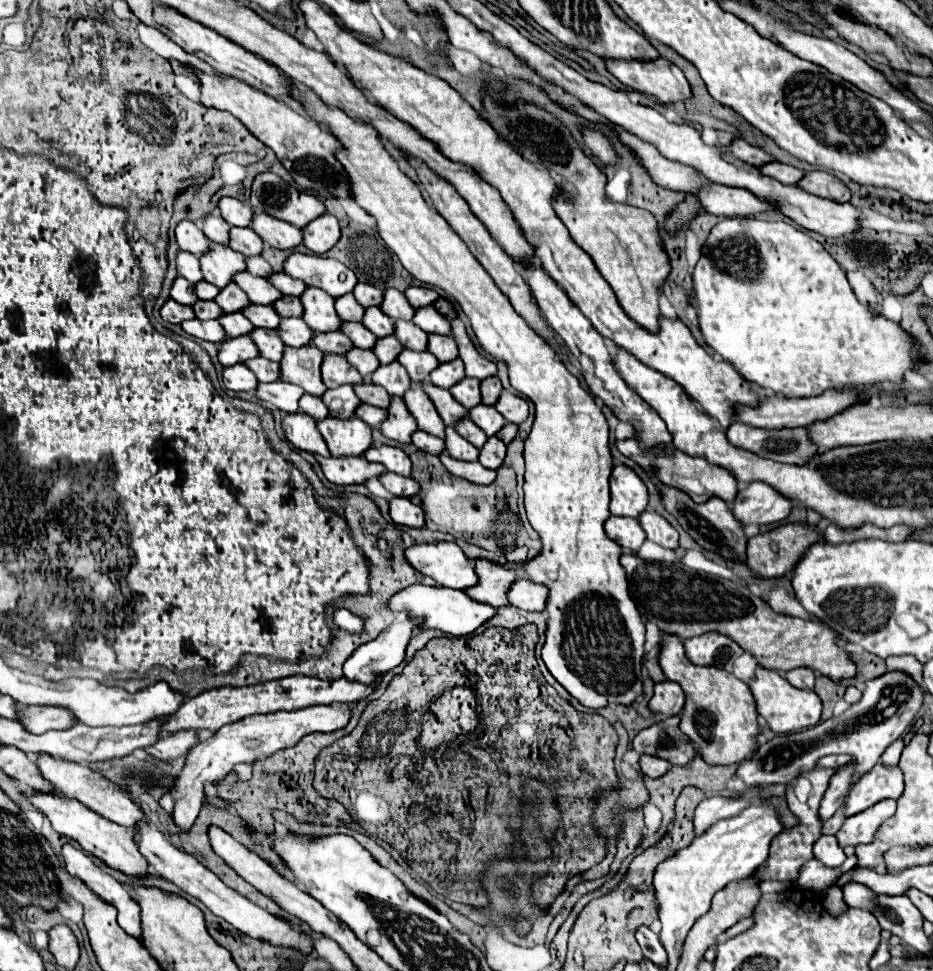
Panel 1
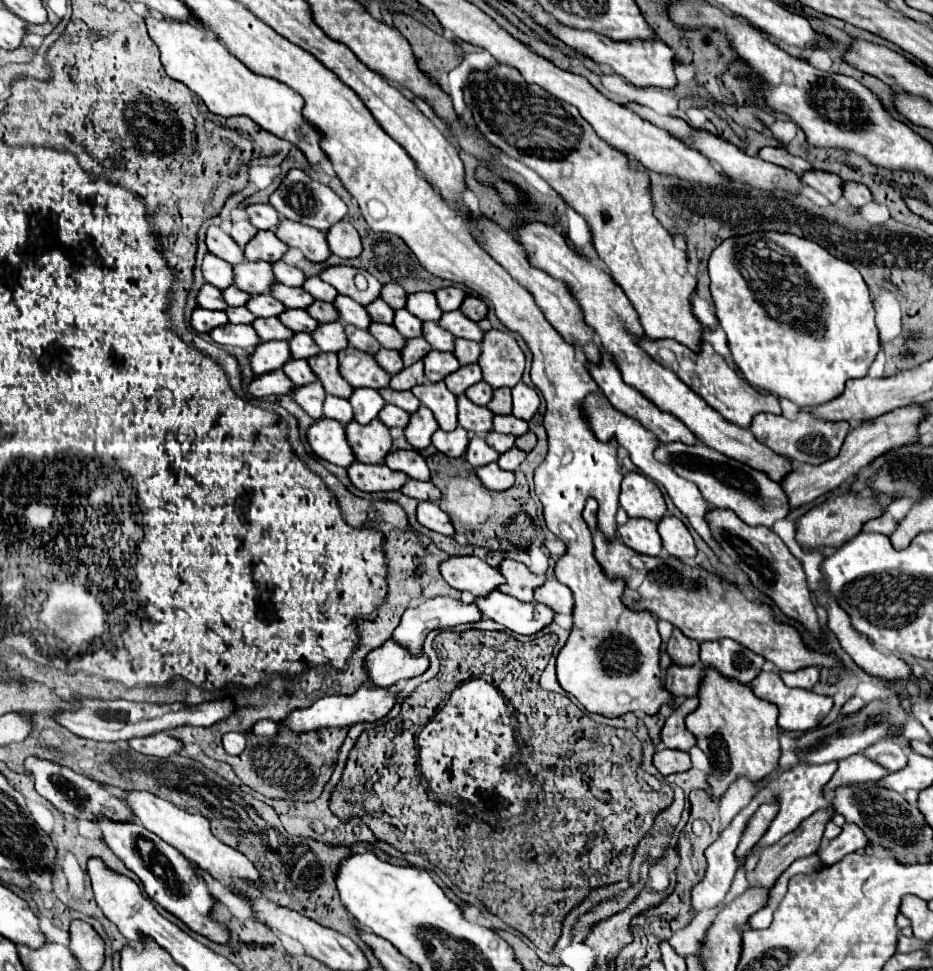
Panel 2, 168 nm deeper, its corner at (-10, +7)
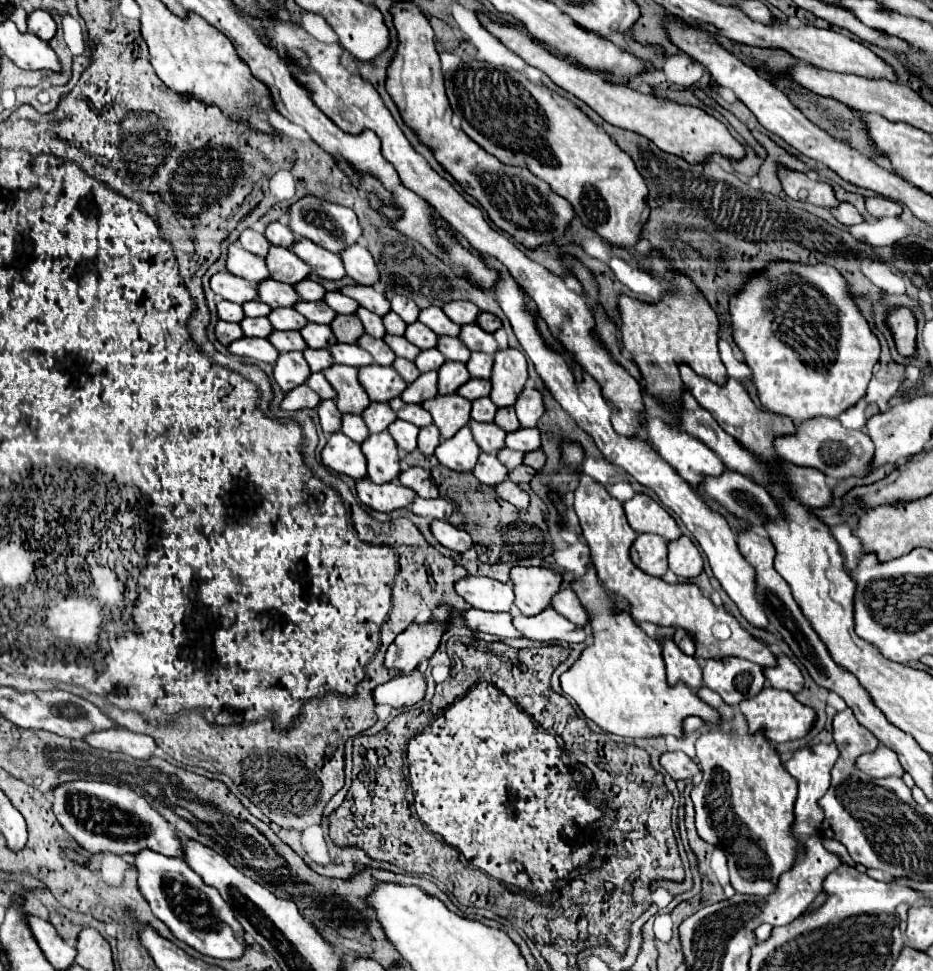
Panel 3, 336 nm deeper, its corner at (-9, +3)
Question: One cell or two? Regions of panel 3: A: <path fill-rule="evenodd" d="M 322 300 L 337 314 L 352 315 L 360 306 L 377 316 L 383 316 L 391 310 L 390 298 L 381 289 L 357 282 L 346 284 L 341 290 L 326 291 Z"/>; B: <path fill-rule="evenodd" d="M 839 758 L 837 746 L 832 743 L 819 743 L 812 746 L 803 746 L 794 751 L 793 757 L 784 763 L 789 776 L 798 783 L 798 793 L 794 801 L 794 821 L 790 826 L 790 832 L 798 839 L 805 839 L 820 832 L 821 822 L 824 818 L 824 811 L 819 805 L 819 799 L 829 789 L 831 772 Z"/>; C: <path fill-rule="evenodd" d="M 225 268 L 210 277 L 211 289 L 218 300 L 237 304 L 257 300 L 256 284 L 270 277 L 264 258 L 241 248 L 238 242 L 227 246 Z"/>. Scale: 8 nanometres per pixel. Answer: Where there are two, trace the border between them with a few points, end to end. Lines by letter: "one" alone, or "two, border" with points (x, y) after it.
A: two, border (339, 292), (353, 298), (360, 305)
B: one
C: two, border (225, 270), (240, 276), (255, 284)

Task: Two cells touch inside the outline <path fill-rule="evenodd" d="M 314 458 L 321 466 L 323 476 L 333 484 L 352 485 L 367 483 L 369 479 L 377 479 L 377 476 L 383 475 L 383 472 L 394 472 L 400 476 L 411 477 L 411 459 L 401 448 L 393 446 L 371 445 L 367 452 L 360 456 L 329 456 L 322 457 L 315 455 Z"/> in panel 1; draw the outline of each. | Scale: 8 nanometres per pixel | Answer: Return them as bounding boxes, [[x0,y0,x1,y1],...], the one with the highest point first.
[[363,445,411,477],[314,454,387,485]]

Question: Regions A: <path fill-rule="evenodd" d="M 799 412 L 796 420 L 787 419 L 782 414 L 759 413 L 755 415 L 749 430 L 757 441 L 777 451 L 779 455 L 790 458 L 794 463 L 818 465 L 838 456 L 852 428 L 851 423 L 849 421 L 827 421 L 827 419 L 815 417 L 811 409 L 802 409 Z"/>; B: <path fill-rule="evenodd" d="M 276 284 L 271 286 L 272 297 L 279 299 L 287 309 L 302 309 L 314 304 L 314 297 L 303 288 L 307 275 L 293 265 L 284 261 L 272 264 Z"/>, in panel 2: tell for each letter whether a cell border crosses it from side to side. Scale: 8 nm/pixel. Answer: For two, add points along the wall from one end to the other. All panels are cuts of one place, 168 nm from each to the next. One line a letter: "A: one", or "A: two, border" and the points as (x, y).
A: one
B: two, border (277, 282), (279, 281), (287, 286), (302, 288)

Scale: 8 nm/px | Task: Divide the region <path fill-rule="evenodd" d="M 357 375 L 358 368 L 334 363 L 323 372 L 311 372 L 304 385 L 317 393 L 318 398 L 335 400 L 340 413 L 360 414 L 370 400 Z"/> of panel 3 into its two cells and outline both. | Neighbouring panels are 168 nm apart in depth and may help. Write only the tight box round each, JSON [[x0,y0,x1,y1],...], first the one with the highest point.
[[322,363,369,414],[304,372,336,400]]

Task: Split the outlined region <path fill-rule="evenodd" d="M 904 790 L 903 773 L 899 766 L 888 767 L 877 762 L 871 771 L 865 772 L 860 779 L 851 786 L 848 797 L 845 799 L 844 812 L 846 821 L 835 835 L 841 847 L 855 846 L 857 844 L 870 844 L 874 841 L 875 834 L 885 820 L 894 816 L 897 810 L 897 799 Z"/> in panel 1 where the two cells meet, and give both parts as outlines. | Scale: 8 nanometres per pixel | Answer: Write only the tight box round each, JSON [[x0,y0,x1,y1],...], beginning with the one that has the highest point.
[[844,762,904,817],[835,799,897,847]]

